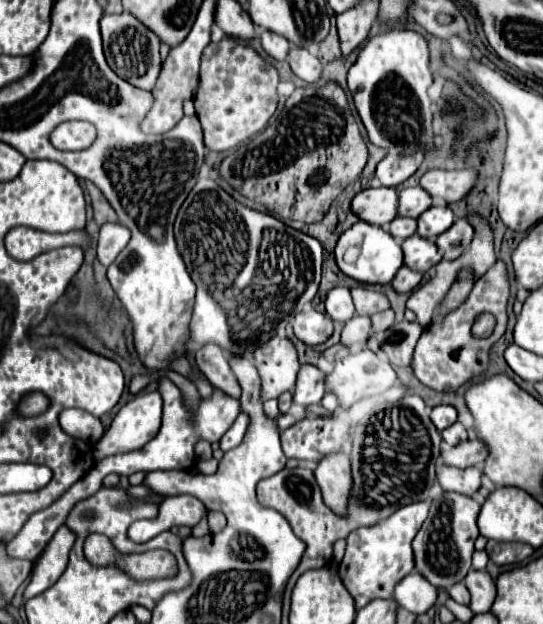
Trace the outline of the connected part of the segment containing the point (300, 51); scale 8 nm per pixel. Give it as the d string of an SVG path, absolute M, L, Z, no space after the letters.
M293 46L291 52L289 52L287 62L289 62L291 70L293 70L301 80L305 80L307 84L319 82L323 64L321 64L319 58L313 56L313 52L309 52L307 48L297 48L297 46Z

